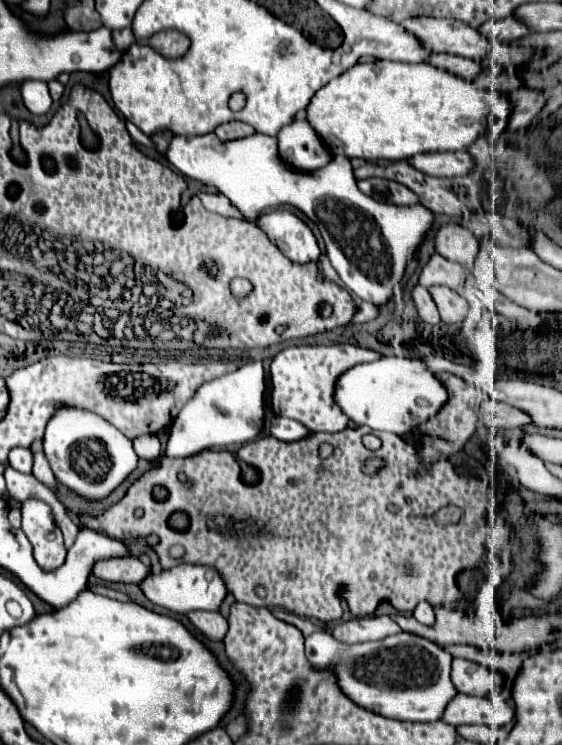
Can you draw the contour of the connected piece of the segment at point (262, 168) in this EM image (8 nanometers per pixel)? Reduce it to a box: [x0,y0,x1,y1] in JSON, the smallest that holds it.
[167,132,435,306]

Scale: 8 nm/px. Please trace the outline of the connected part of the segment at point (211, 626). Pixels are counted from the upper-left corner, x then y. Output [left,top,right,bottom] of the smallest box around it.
[187,610,227,640]

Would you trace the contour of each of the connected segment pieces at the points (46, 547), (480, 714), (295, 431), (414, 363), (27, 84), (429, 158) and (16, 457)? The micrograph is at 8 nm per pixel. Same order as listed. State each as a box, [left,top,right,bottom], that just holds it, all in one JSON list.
[[21,498,67,568],[443,694,515,728],[271,418,309,442],[335,356,449,436],[19,80,53,114],[409,150,475,176],[9,448,33,474]]

